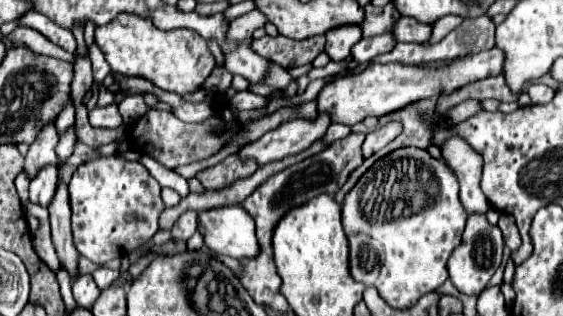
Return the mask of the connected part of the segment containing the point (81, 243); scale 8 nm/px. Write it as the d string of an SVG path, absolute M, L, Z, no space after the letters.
M100 157L82 163L68 185L72 233L78 253L96 265L104 265L148 243L158 231L158 217L164 211L160 189L158 181L138 161Z

